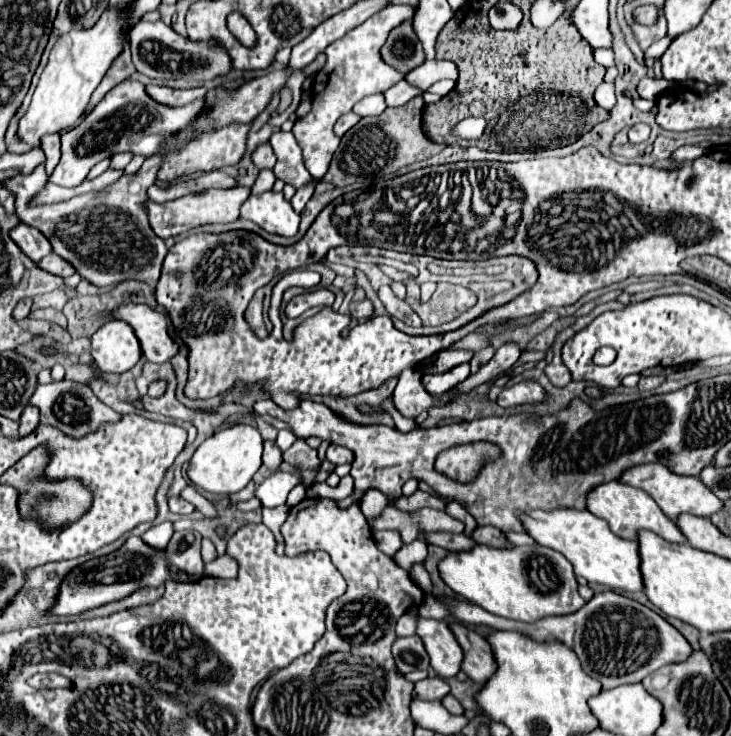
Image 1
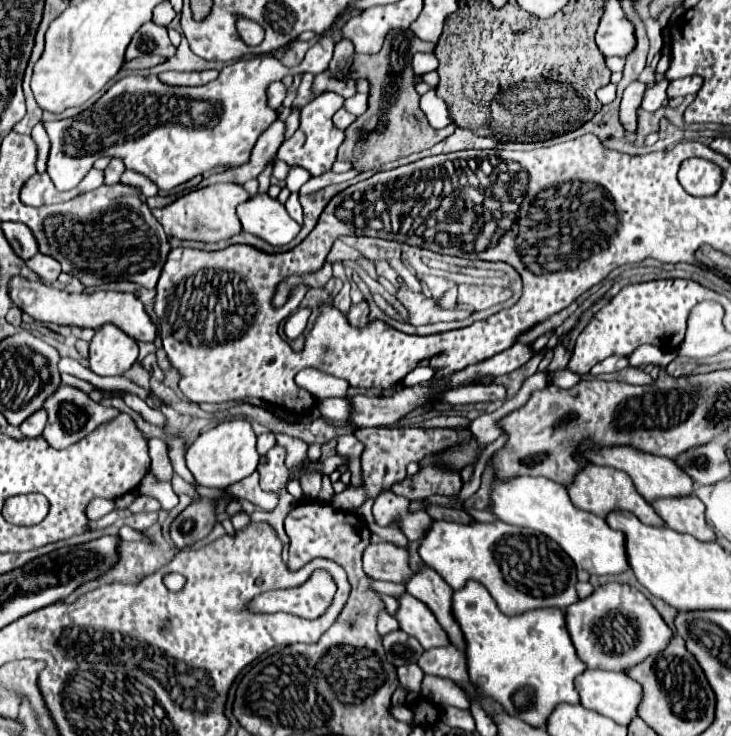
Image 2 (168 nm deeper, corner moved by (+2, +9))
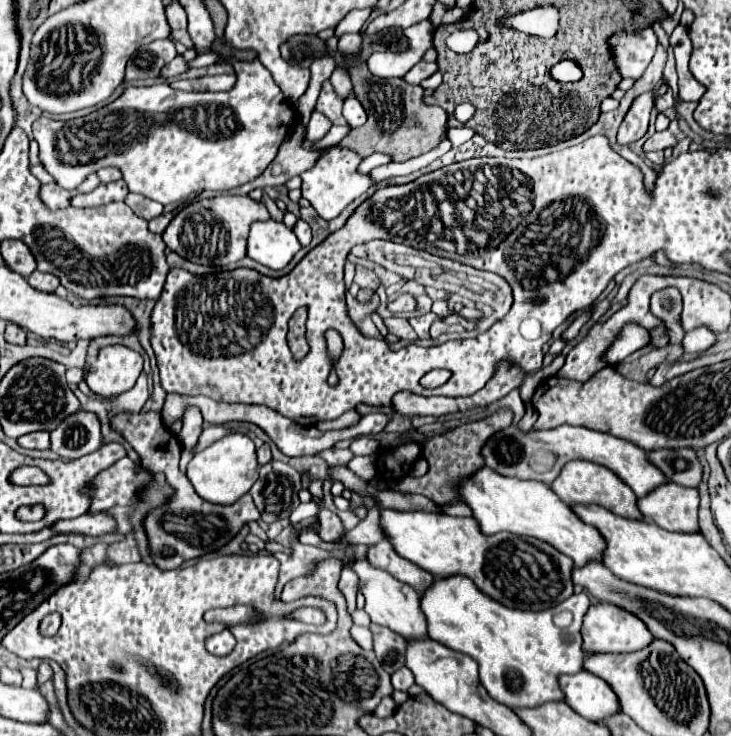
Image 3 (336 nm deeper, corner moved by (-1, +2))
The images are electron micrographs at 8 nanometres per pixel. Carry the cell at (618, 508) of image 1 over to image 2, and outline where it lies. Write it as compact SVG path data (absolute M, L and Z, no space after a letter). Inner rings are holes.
M594 463L584 465L572 479L570 485L566 485L566 491L570 495L570 501L584 511L590 511L598 517L606 517L606 513L614 511L614 509L624 509L634 513L642 523L646 525L664 525L664 521L660 519L660 515L652 509L652 505L648 501L642 499L642 495L634 489L634 483L630 481L630 477L626 477L626 473L610 469L610 467L600 467Z

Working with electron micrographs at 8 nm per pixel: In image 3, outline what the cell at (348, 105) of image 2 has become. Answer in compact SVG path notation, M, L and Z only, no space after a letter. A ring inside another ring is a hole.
M347 98L345 104L343 104L343 116L347 120L347 124L351 128L357 128L357 126L363 126L365 120L367 120L367 114L361 106L361 102L357 98Z

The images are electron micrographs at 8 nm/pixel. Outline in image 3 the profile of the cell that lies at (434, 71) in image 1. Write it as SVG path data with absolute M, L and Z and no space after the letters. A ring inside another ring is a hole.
M421 60L421 64L415 64L415 66L405 74L405 80L407 80L409 84L419 84L421 80L429 78L429 76L435 74L435 72L437 72L437 64L435 64L435 62L423 62L423 60Z

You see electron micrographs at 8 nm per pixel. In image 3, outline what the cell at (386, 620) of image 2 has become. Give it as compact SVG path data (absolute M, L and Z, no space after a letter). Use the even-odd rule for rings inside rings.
M353 626L351 628L351 636L353 636L353 640L359 644L359 646L363 646L365 650L369 650L371 646L373 646L373 634L371 634L371 630L369 630L369 626Z

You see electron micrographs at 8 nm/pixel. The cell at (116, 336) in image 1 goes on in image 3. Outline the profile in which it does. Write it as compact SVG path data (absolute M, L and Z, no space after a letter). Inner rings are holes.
M121 344L105 346L91 364L85 382L99 396L115 396L133 388L141 370L143 358L139 352Z

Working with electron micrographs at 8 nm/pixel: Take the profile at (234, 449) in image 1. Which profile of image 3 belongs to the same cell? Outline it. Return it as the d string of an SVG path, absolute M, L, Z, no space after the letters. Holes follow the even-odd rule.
M241 432L223 436L221 440L213 442L209 448L195 454L187 466L187 478L191 480L197 494L213 504L237 502L253 486L253 482L257 480L257 472L259 472L259 464L255 456L255 444L247 434Z

